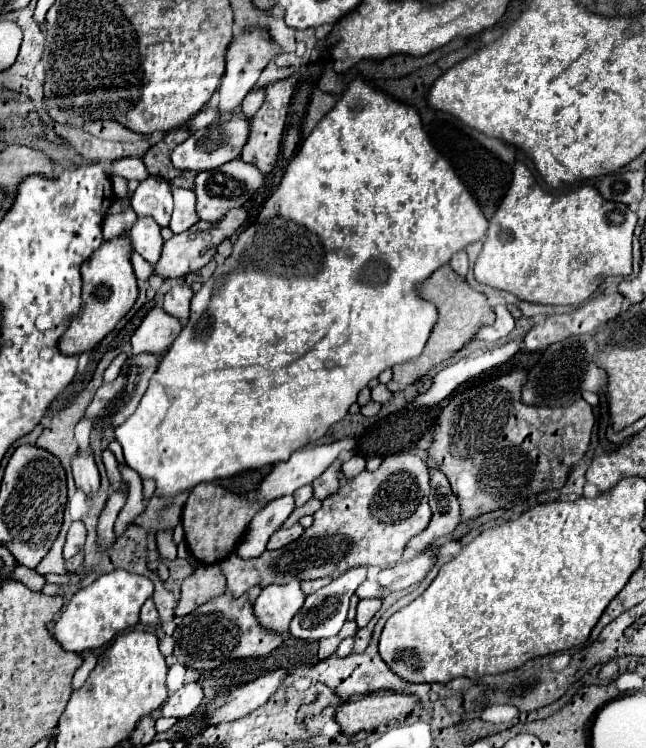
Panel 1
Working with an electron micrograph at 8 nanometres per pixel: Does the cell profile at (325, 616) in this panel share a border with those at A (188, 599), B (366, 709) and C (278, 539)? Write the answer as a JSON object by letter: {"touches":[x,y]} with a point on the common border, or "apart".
{"A":"apart","B":"apart","C":"apart"}

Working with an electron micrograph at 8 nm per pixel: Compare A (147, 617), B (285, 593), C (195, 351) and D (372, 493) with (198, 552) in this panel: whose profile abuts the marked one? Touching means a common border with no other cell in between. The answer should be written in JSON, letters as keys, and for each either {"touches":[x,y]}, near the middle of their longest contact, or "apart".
{"A":"apart","B":"apart","C":{"touches":[201,482]},"D":{"touches":[226,557]}}

